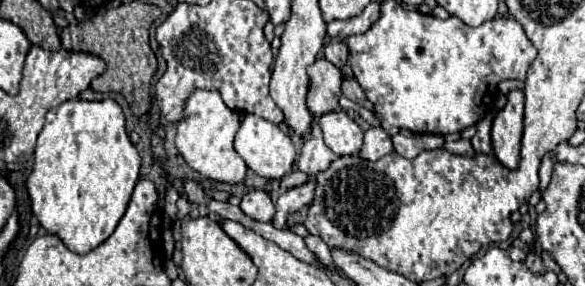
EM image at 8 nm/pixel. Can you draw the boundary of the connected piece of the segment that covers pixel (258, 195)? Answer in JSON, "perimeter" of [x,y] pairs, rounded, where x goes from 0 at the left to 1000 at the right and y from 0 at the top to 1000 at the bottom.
{"perimeter":[[[429,664],[429,671],[422,671],[412,692],[409,720],[412,720],[412,734],[426,762],[432,762],[439,776],[463,776],[467,748],[470,748],[470,720],[467,720],[460,678],[450,671],[450,664]]]}

